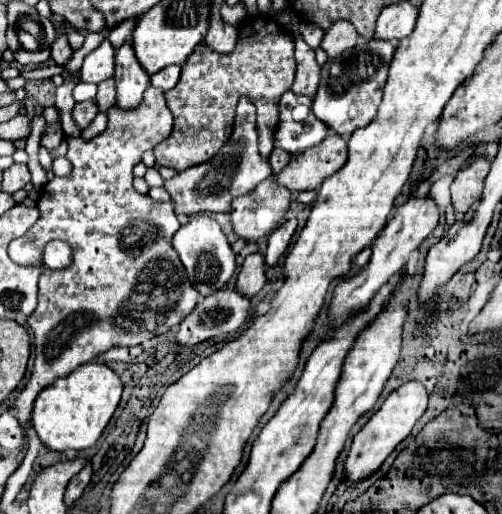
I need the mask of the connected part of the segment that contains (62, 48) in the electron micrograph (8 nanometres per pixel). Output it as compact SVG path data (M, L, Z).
M58 34L56 40L54 40L54 46L52 46L52 58L58 66L66 64L66 60L70 60L72 56L72 48L68 44L68 36L66 34Z

